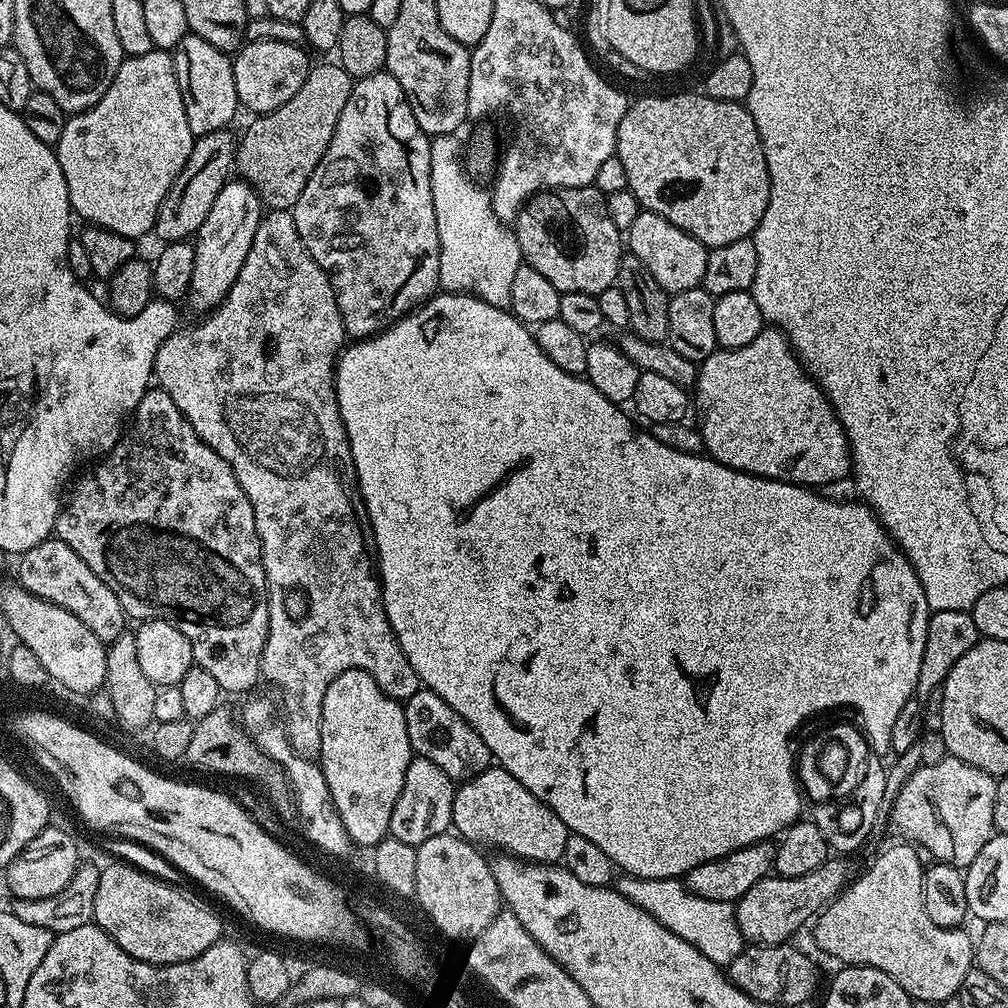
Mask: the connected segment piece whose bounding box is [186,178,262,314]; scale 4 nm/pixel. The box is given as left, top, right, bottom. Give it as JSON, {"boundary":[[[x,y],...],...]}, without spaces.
{"boundary":[[[232,178],[222,186],[218,198],[214,198],[214,206],[210,206],[210,214],[206,214],[206,222],[202,222],[194,237],[194,278],[190,278],[186,297],[194,311],[207,314],[226,298],[246,262],[246,254],[250,254],[261,215],[262,201],[259,194],[243,179]]]}

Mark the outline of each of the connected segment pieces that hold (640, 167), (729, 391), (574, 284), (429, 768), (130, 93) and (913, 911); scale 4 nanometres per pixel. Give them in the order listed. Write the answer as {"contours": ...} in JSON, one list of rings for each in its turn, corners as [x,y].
{"contours":[[[[699,91],[696,92],[680,92],[677,96],[644,96],[641,100],[633,99],[618,126],[615,156],[619,158],[622,167],[626,169],[628,191],[634,194],[634,198],[638,198],[643,211],[653,212],[666,218],[666,222],[678,226],[678,230],[690,234],[698,243],[711,250],[718,246],[726,246],[730,242],[747,240],[756,231],[770,198],[770,174],[766,166],[766,154],[760,141],[758,126],[754,126],[754,118],[749,114],[747,107],[743,103],[722,102],[703,95]]],[[[775,326],[764,327],[750,346],[717,350],[699,361],[694,404],[700,407],[698,427],[704,439],[704,452],[727,468],[801,486],[832,484],[851,473],[852,458],[842,422],[836,417],[828,395],[792,351],[787,335]]],[[[595,186],[586,188],[551,188],[549,192],[539,192],[537,196],[532,196],[520,207],[520,212],[516,215],[514,221],[514,231],[516,233],[516,241],[520,247],[523,263],[534,266],[534,270],[538,270],[538,274],[543,274],[550,282],[554,282],[554,286],[559,292],[581,292],[582,294],[594,294],[597,296],[602,290],[615,285],[616,275],[618,274],[622,257],[622,232],[621,229],[614,226],[614,221],[610,219],[608,202],[604,193],[599,192]]],[[[413,755],[402,782],[402,794],[398,794],[398,802],[394,802],[394,814],[390,814],[388,835],[398,838],[398,842],[418,845],[426,842],[426,838],[449,831],[452,828],[456,789],[457,785],[452,779],[434,766],[430,758]]],[[[153,50],[146,54],[125,58],[118,66],[118,74],[114,74],[106,94],[102,94],[102,98],[98,98],[98,102],[84,112],[69,115],[66,126],[62,130],[62,138],[58,138],[58,142],[54,145],[58,166],[62,166],[62,174],[66,178],[66,190],[72,203],[73,213],[79,219],[81,216],[82,219],[88,220],[84,222],[87,222],[89,225],[105,228],[114,234],[122,234],[129,238],[144,236],[147,232],[151,233],[156,227],[156,215],[166,198],[166,194],[170,190],[170,186],[174,186],[182,166],[186,166],[186,162],[190,158],[193,139],[190,122],[186,122],[186,106],[182,106],[182,90],[178,90],[178,78],[174,70],[172,52],[168,50]]],[[[899,842],[888,848],[864,873],[857,875],[843,892],[815,917],[816,944],[828,956],[833,956],[844,966],[859,966],[882,970],[890,974],[902,990],[913,1000],[925,999],[939,1006],[944,1000],[957,995],[962,978],[974,966],[974,944],[964,940],[960,928],[939,928],[930,922],[922,906],[922,878],[925,867],[918,862],[914,847],[908,842]]]]}

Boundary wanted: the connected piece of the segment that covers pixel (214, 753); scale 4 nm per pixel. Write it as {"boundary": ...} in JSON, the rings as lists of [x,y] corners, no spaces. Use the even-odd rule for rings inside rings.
{"boundary":[[[227,706],[210,710],[206,718],[195,721],[194,734],[190,738],[190,747],[186,749],[184,760],[200,772],[217,772],[220,776],[241,776],[244,782],[251,782],[257,789],[262,790],[281,821],[297,819],[296,791],[292,789],[288,775],[284,773],[282,766],[278,766],[278,762],[271,760],[249,738],[243,724]]]}

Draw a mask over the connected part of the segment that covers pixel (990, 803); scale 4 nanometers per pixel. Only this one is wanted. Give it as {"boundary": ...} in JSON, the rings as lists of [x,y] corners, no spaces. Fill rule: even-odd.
{"boundary":[[[949,755],[942,762],[921,764],[919,770],[912,773],[906,786],[902,786],[898,798],[893,802],[891,823],[896,823],[896,828],[904,835],[901,837],[905,841],[913,845],[924,844],[933,854],[934,861],[966,870],[994,834],[996,782],[997,777],[978,770],[978,766],[970,766],[970,762],[962,762]]]}

